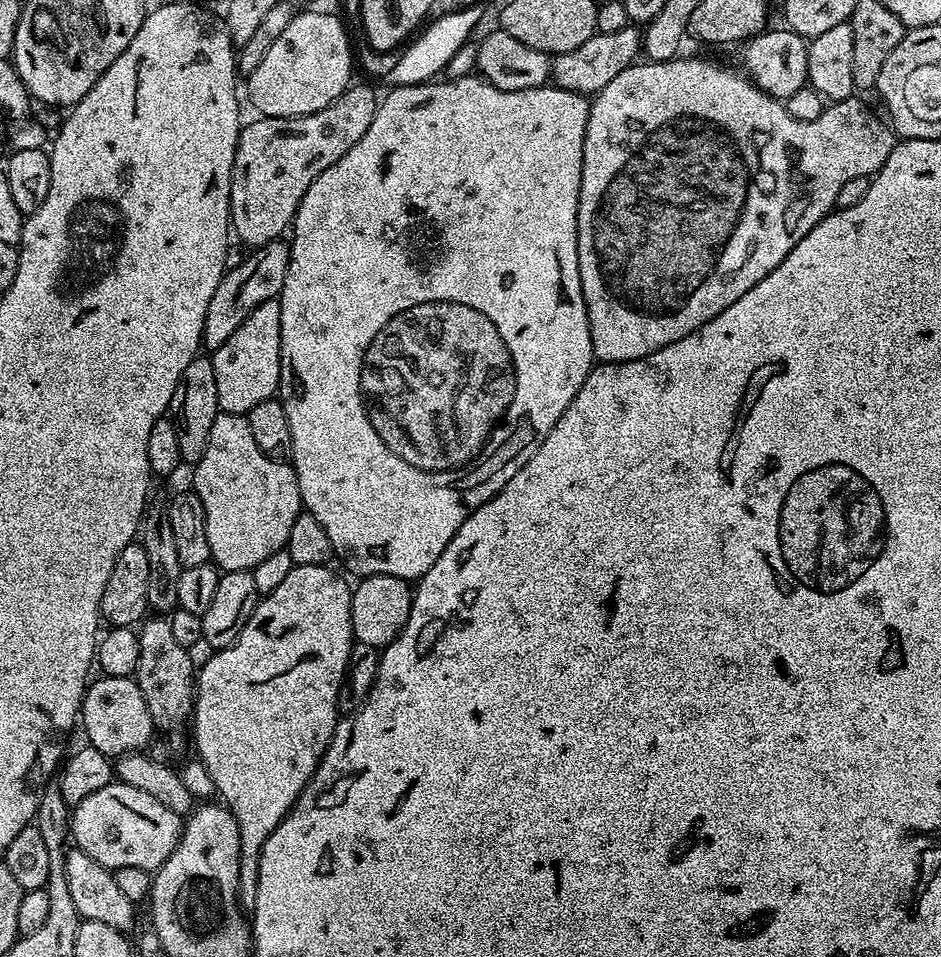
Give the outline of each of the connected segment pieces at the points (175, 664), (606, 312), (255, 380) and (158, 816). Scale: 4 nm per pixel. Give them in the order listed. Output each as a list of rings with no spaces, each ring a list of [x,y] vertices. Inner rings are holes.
[[[149,615],[139,625],[138,666],[134,679],[142,690],[142,698],[146,698],[146,706],[150,710],[153,725],[168,735],[168,744],[174,751],[182,751],[184,740],[186,744],[186,729],[194,711],[198,668],[192,662],[191,651],[174,639],[174,634],[170,631],[170,619],[163,615]]]
[[[657,60],[632,64],[618,78],[596,93],[588,110],[588,125],[584,135],[584,157],[580,179],[580,201],[576,215],[578,238],[578,266],[584,305],[588,311],[588,325],[592,339],[592,355],[606,364],[621,364],[654,354],[678,338],[697,332],[710,318],[722,314],[730,302],[738,302],[750,286],[762,282],[836,208],[838,190],[850,178],[873,177],[895,150],[898,137],[883,119],[880,120],[859,98],[837,100],[825,107],[814,122],[802,122],[784,109],[775,96],[766,94],[752,83],[743,71],[735,72],[716,60]]]
[[[279,299],[254,306],[250,314],[218,346],[210,356],[214,366],[214,382],[218,386],[220,411],[244,416],[258,402],[266,402],[277,395],[280,386],[280,351],[282,350],[282,310]]]
[[[113,782],[94,790],[70,812],[70,840],[94,862],[110,869],[138,866],[152,872],[164,865],[176,849],[182,831],[181,817],[174,815],[158,798],[150,798],[146,790]]]

